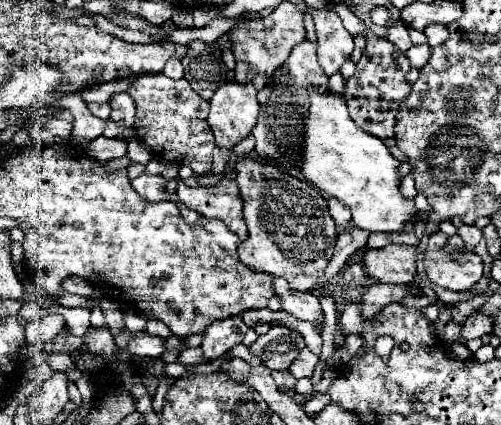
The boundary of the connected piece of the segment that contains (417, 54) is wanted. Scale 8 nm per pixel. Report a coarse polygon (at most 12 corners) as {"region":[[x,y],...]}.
{"region":[[412,46],[406,52],[412,68],[428,60],[430,46]]}

